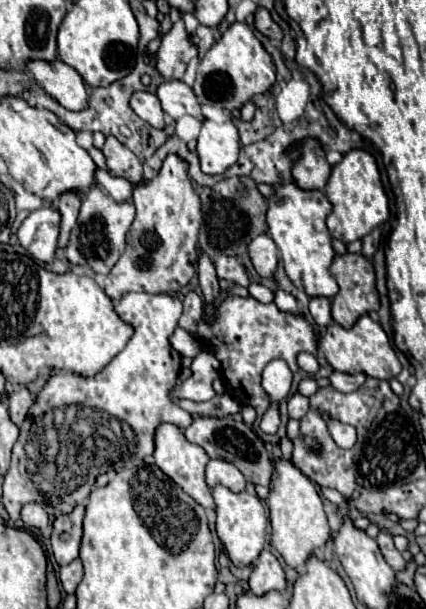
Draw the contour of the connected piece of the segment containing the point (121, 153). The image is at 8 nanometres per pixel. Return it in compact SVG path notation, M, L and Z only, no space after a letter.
M109 135L103 145L103 155L105 155L107 171L113 177L123 177L123 179L131 181L133 185L137 185L137 181L141 181L141 173L143 173L141 161L121 141L117 141L115 137Z

